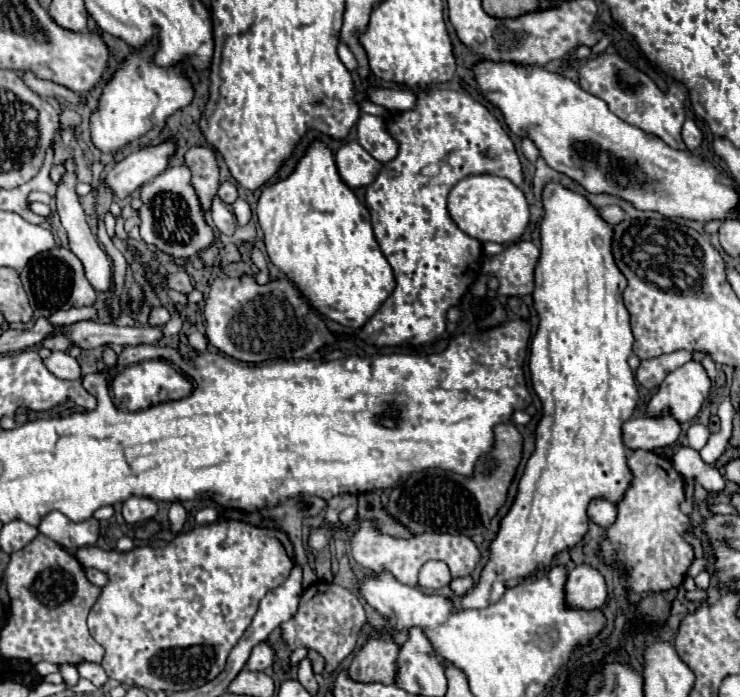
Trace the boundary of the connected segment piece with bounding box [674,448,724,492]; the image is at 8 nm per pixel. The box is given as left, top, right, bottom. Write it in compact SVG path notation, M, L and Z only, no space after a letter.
M680 448L674 456L674 468L684 478L693 478L702 484L708 492L720 492L724 490L724 478L718 468L704 462L700 454L692 448Z

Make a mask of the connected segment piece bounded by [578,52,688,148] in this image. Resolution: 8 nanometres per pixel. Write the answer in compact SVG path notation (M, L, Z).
M606 52L582 62L578 76L582 90L602 98L608 104L608 108L624 122L638 126L654 136L660 136L666 144L672 144L672 148L684 148L680 130L684 124L684 100L688 94L682 84L674 82L668 88L668 92L660 92L658 86L644 72L628 64L622 56Z

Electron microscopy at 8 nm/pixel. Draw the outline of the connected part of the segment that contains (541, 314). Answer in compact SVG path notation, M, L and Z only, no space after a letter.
M550 182L544 186L542 190L542 206L544 206L544 218L542 218L542 224L540 224L540 260L534 268L534 292L532 292L532 300L534 300L534 310L538 312L538 318L540 318L540 324L538 324L538 330L532 338L532 344L530 344L530 376L532 376L532 388L534 392L538 394L540 402L542 402L542 418L536 426L536 450L532 452L532 456L528 458L526 462L526 468L524 468L524 474L518 482L518 492L516 492L516 498L508 510L508 514L500 520L500 528L494 536L494 540L490 542L490 556L488 556L488 562L486 566L482 568L480 572L480 578L478 582L460 598L456 610L468 610L468 608L486 608L488 604L494 604L496 600L500 600L500 596L520 584L522 580L528 580L534 570L542 570L546 566L550 566L550 562L554 560L556 554L568 550L568 548L574 548L582 538L584 534L588 532L588 516L586 516L586 508L588 508L588 502L592 498L602 498L606 496L608 500L612 500L614 504L618 504L622 500L622 494L626 492L632 476L630 476L630 470L626 466L626 448L622 444L622 434L620 434L620 428L626 420L632 418L634 414L634 408L638 404L638 390L636 390L636 380L634 380L634 372L630 370L628 366L628 356L632 354L632 342L634 342L634 336L632 336L632 330L630 330L630 312L622 300L622 294L620 294L620 288L618 288L618 276L622 276L622 272L616 268L616 260L612 256L612 226L600 216L598 208L592 206L592 202L576 192L576 190L570 190L566 188L564 184L558 184L558 182Z

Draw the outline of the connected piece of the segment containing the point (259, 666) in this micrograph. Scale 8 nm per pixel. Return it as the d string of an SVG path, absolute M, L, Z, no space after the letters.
M260 642L258 646L254 646L246 668L248 670L266 670L268 666L272 666L274 658L276 658L274 648L270 644L266 644L266 642Z

